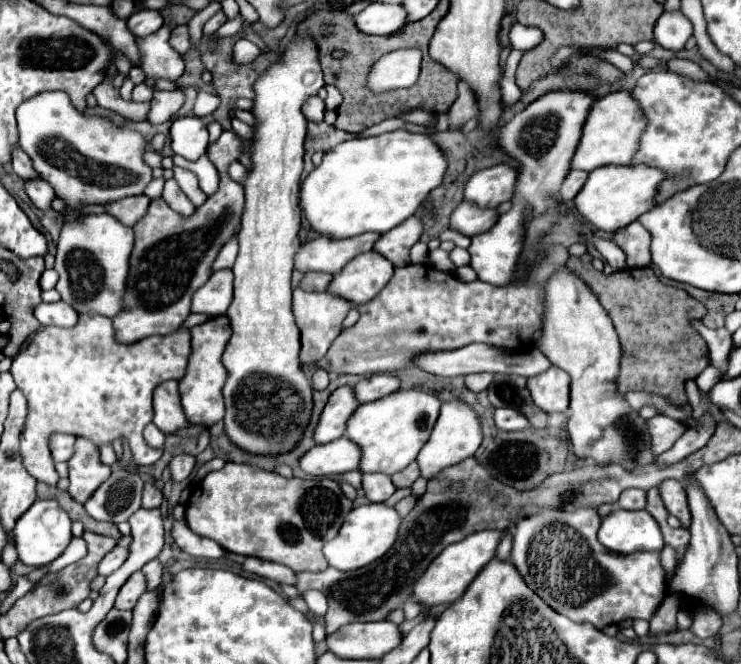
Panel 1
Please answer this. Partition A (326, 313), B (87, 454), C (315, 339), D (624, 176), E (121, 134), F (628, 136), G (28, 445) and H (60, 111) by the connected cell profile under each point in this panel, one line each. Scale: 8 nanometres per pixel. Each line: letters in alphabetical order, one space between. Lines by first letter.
A C
B
D
E H
F
G

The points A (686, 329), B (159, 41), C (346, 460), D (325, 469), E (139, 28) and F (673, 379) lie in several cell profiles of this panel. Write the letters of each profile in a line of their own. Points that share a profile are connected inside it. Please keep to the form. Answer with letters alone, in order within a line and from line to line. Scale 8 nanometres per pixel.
A F
B
C D
E

